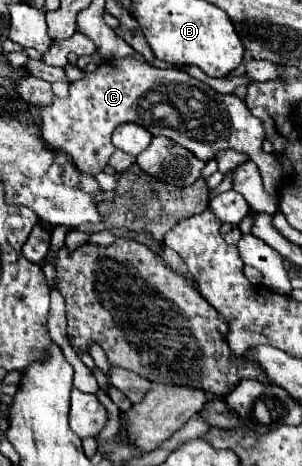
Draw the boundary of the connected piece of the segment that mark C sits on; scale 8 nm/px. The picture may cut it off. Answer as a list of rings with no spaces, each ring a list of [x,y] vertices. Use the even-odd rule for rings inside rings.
[[[129,56],[121,58],[121,60],[107,60],[101,66],[97,66],[91,74],[85,74],[83,80],[73,82],[69,86],[69,98],[57,100],[53,106],[41,108],[41,120],[43,120],[43,126],[41,126],[43,140],[47,144],[51,144],[53,148],[61,148],[63,152],[67,152],[73,158],[75,166],[85,174],[99,174],[107,166],[111,154],[115,152],[115,146],[111,142],[113,130],[123,122],[137,122],[137,124],[145,126],[153,136],[165,136],[167,134],[169,140],[191,150],[203,162],[215,158],[217,152],[227,150],[227,148],[233,148],[237,152],[245,152],[259,166],[265,190],[273,196],[277,194],[277,184],[281,180],[281,164],[275,160],[273,154],[265,154],[261,150],[261,144],[265,140],[263,138],[263,124],[259,124],[259,120],[255,120],[255,116],[251,116],[251,112],[247,112],[247,106],[243,104],[241,98],[237,98],[235,94],[219,94],[211,86],[191,78],[185,72],[179,72],[179,78],[177,78],[175,74],[171,74],[167,70],[149,66],[147,62],[139,62],[139,60],[129,58]],[[145,96],[175,96],[175,98],[179,96],[179,104],[171,104],[171,98],[169,98],[169,102],[165,102],[163,106],[153,106],[153,104],[145,104],[145,100],[143,100]]]

